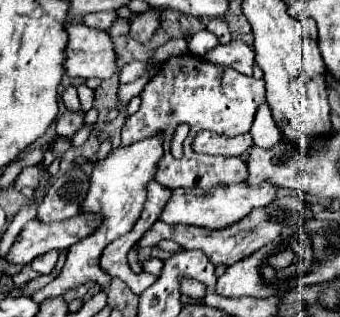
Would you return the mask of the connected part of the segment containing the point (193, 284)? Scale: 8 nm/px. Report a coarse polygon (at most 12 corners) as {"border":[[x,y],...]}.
{"border":[[186,278],[182,294],[192,300],[206,298],[206,286],[198,280]]}

